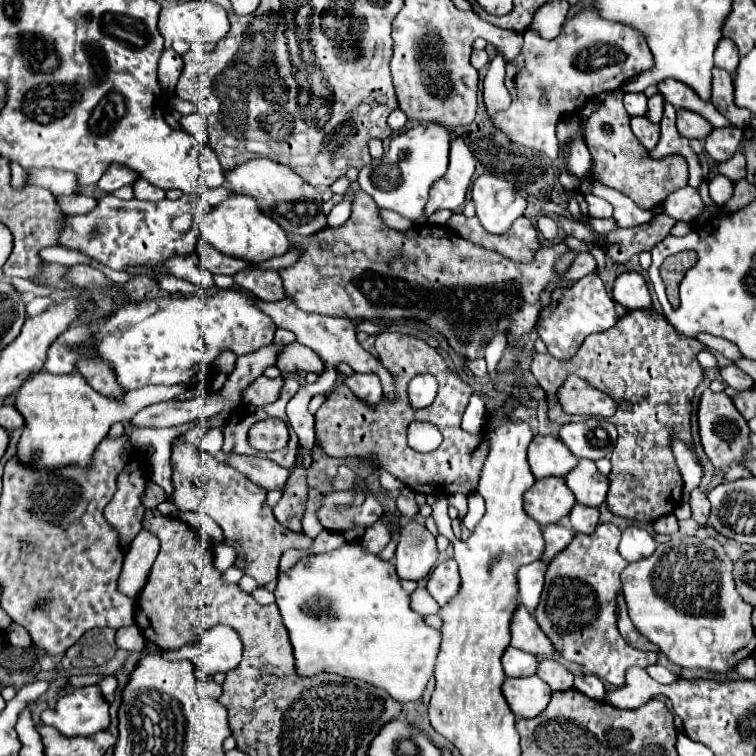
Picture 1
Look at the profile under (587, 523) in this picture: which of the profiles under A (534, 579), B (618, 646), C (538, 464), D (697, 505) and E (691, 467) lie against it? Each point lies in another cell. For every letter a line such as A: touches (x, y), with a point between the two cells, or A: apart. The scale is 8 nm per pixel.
A: apart
B: touches (587, 533)
C: apart
D: apart
E: apart

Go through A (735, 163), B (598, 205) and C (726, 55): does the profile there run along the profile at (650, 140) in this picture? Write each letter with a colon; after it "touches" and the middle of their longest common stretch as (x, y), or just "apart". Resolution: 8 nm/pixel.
A: apart
B: apart
C: apart

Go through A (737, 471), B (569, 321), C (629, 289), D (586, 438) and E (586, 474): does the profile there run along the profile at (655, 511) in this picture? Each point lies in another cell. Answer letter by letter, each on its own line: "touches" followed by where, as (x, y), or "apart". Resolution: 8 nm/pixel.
A: apart
B: touches (581, 343)
C: touches (640, 308)
D: touches (617, 436)
E: touches (607, 489)

